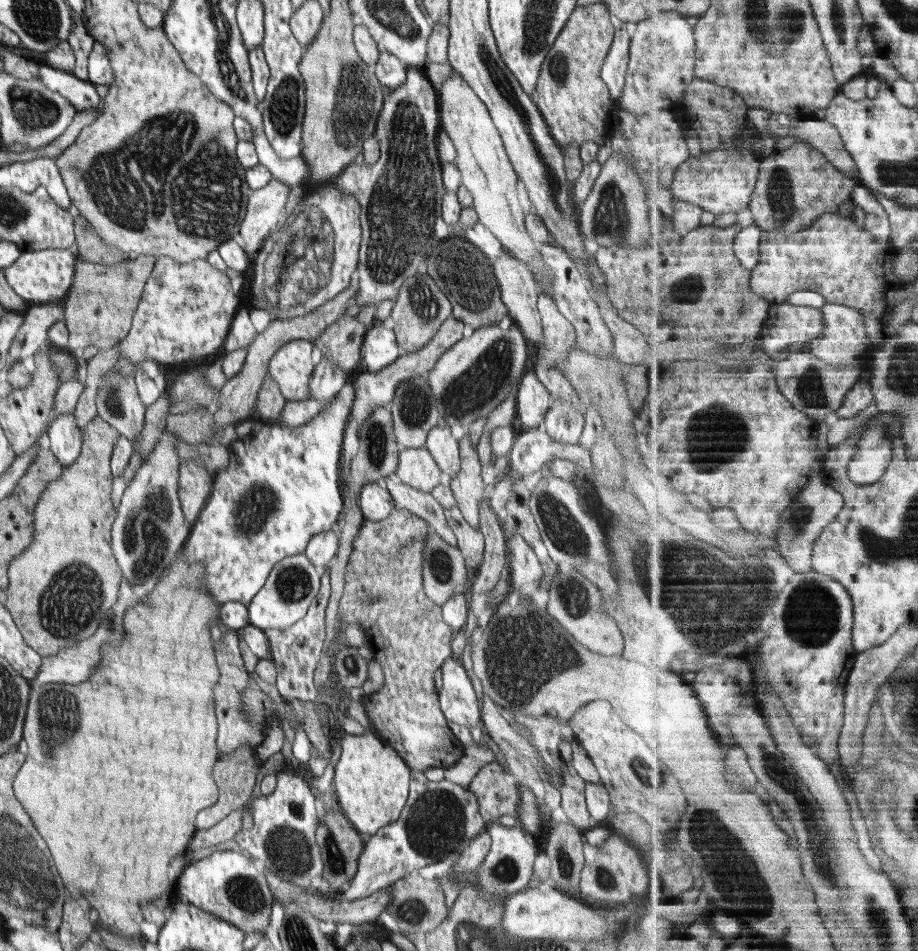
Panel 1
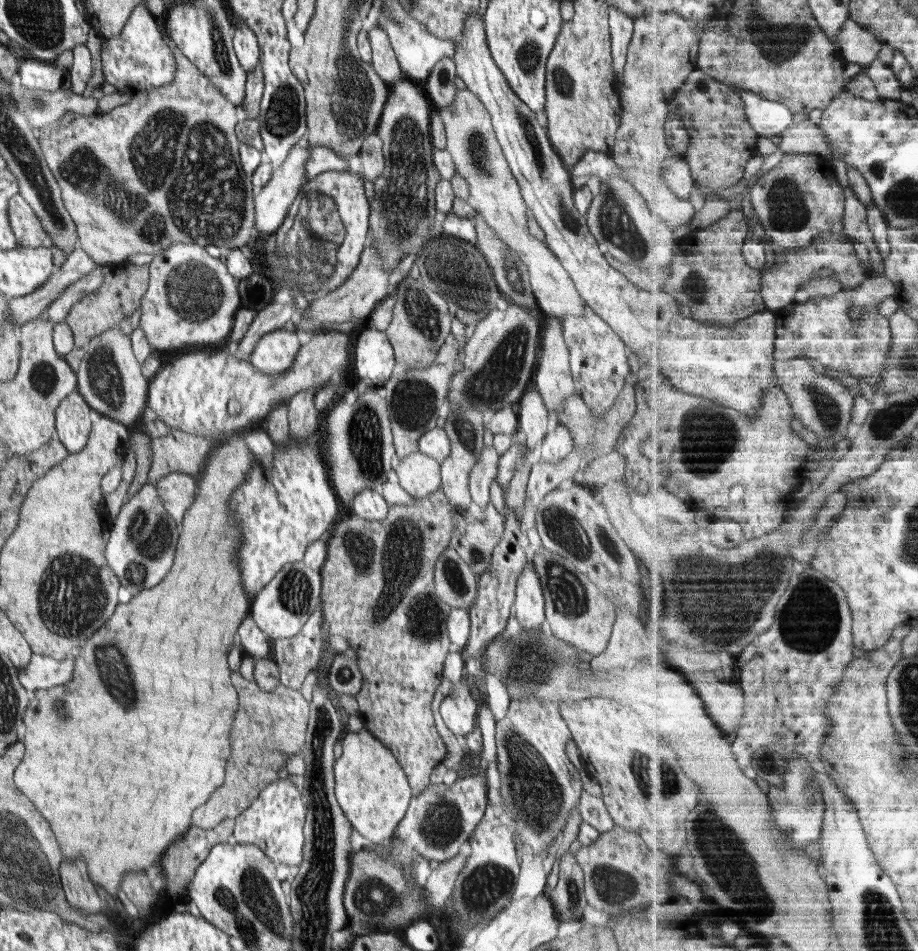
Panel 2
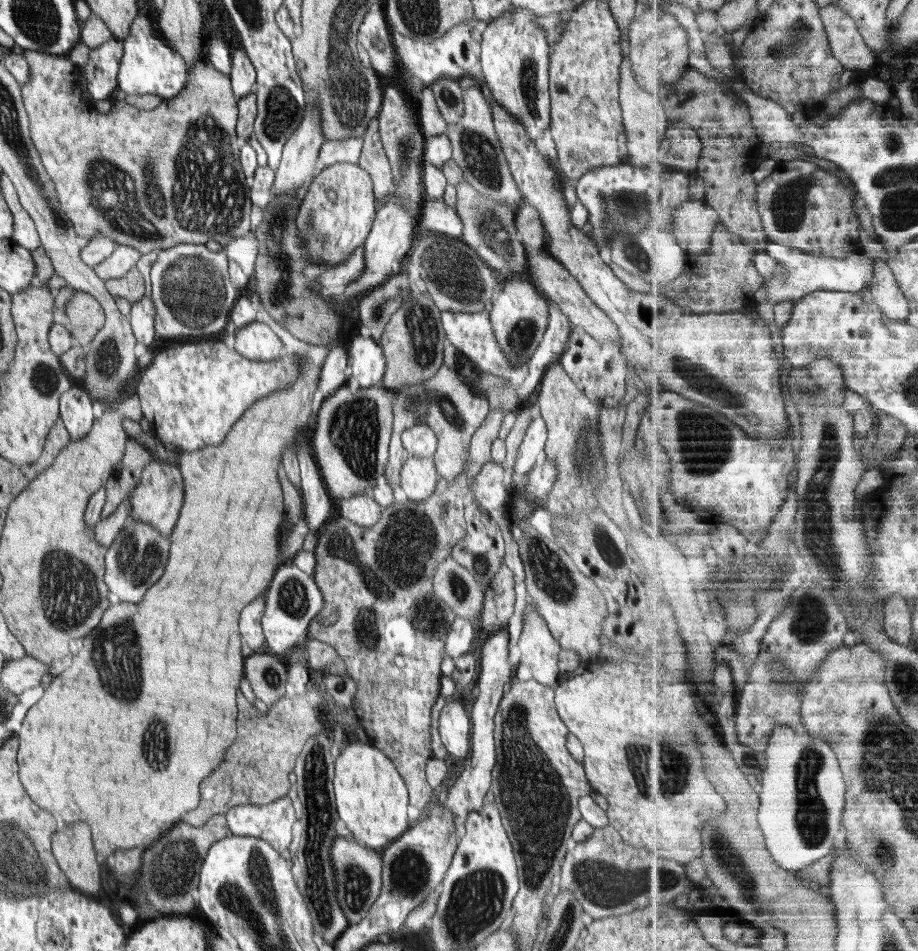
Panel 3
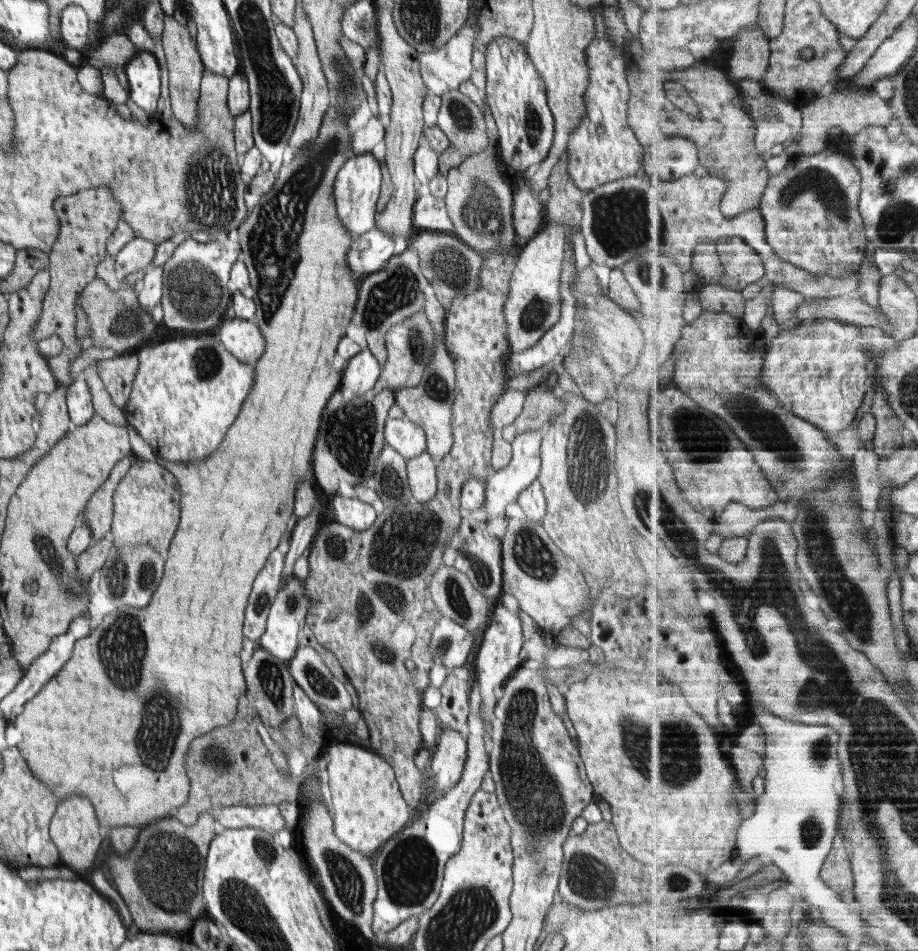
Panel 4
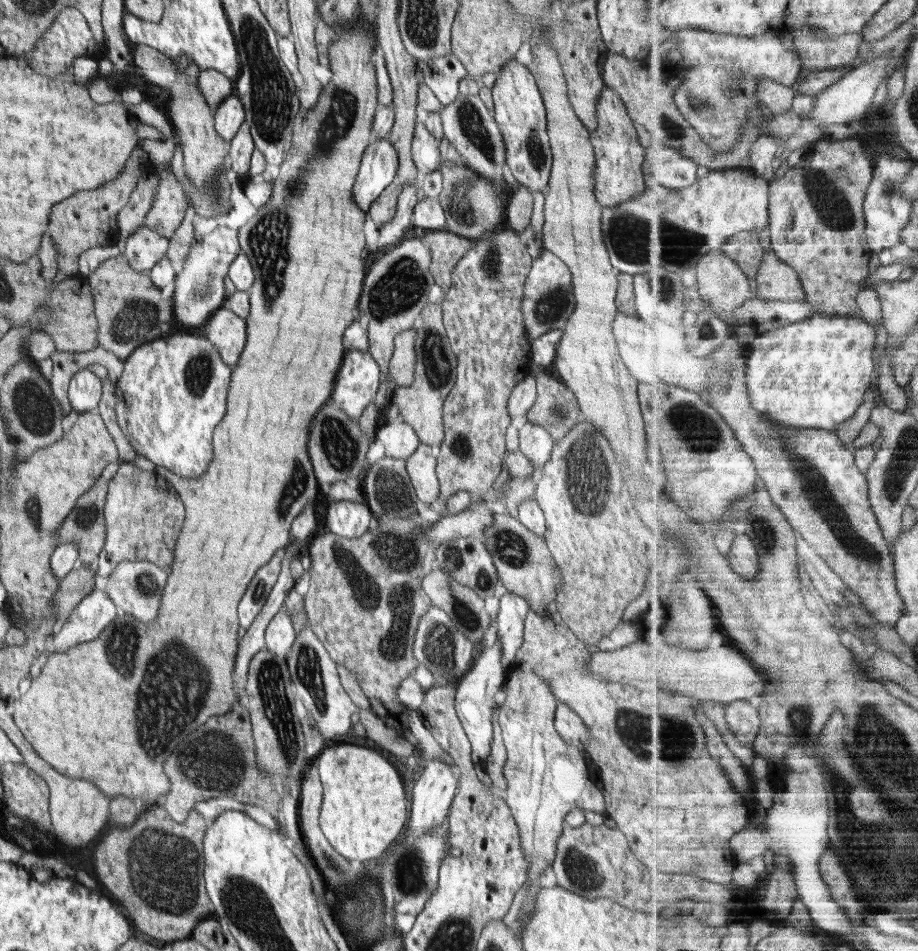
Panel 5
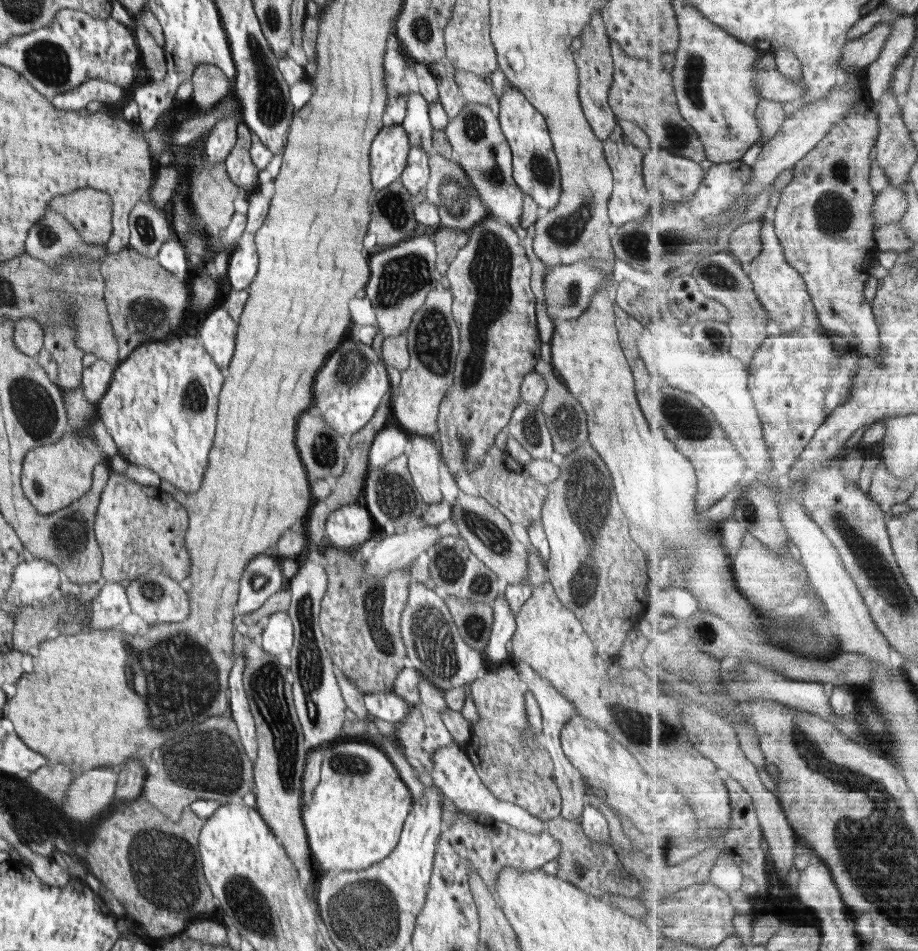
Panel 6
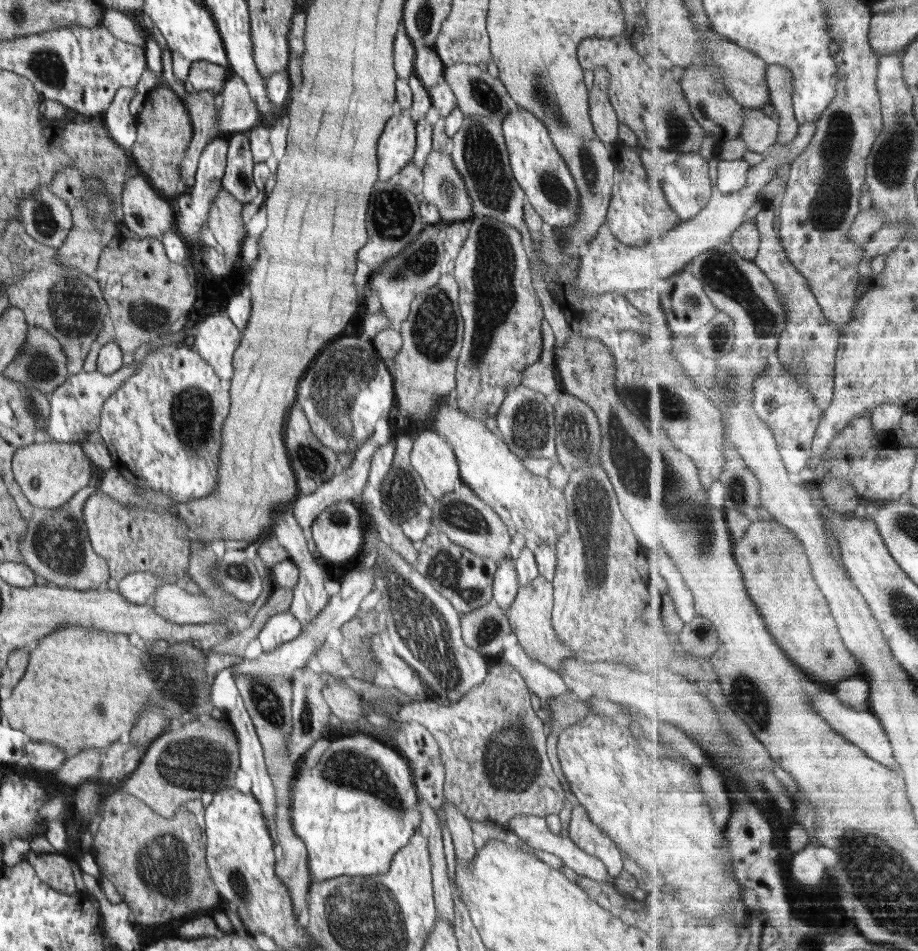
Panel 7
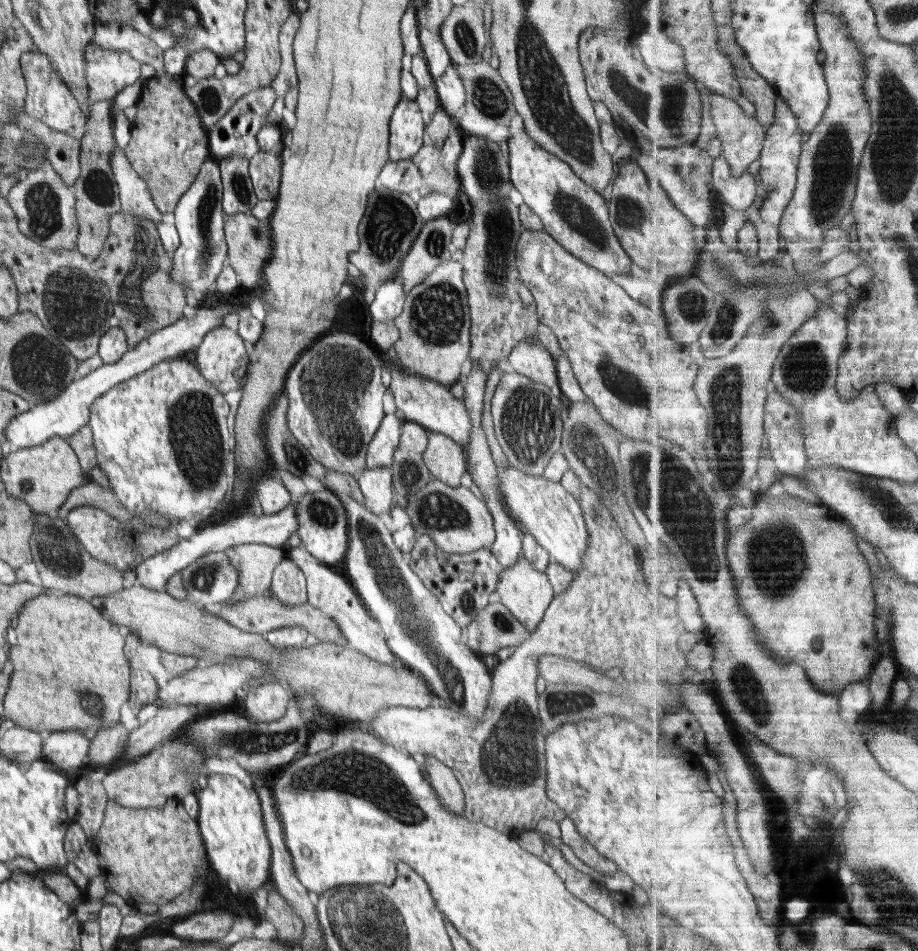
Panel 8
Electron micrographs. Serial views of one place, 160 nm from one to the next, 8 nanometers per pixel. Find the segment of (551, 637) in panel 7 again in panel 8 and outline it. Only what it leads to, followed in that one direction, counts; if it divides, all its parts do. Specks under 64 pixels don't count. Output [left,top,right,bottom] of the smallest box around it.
[494,556,554,632]

